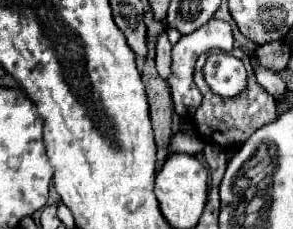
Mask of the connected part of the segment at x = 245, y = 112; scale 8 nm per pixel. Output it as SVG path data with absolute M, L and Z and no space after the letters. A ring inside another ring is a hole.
M235 48L231 52L231 56L237 56L243 60L245 68L247 68L247 86L241 94L237 94L235 98L221 98L217 94L203 94L203 104L201 104L201 116L197 118L195 114L195 126L197 126L197 134L211 144L219 144L219 146L229 146L235 142L245 142L255 130L259 130L261 126L273 122L277 118L277 110L275 110L275 100L271 94L265 92L265 88L257 82L255 72L251 68L251 60L249 54L241 52L239 48Z

